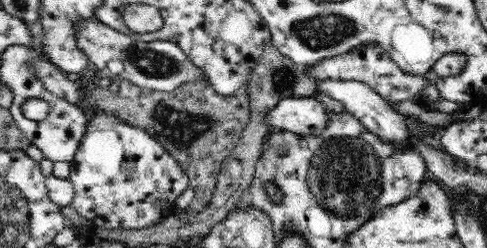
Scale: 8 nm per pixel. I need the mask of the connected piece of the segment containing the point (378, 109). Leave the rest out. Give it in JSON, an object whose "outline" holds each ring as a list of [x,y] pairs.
{"outline":[[[315,77],[314,84],[319,92],[325,93],[328,97],[340,101],[344,104],[345,109],[354,114],[361,122],[372,131],[372,133],[380,136],[386,142],[392,142],[396,145],[402,144],[407,139],[407,133],[404,116],[399,114],[394,107],[387,102],[373,87],[362,81],[354,81],[350,79],[334,79],[333,77]]]}

